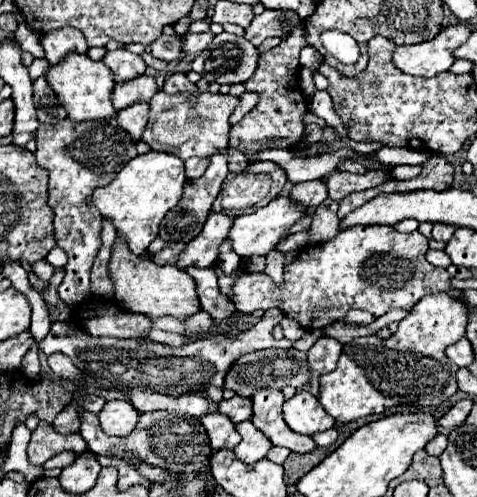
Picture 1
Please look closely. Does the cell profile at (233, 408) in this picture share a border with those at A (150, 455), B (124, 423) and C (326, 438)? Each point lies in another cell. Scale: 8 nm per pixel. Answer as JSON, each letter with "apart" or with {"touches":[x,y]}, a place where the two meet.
{"A":"apart","B":"apart","C":"apart"}

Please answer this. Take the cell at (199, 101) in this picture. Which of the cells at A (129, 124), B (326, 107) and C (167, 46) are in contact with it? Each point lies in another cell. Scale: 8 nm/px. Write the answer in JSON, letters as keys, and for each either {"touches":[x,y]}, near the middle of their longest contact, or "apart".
{"A":{"touches":[147,121]},"B":"apart","C":"apart"}

